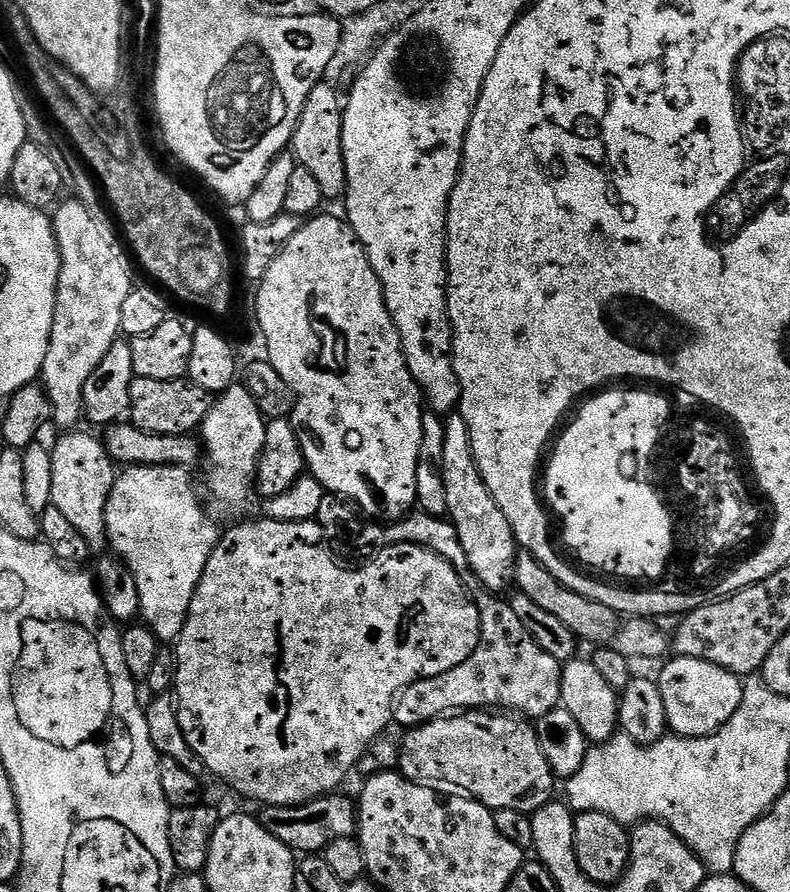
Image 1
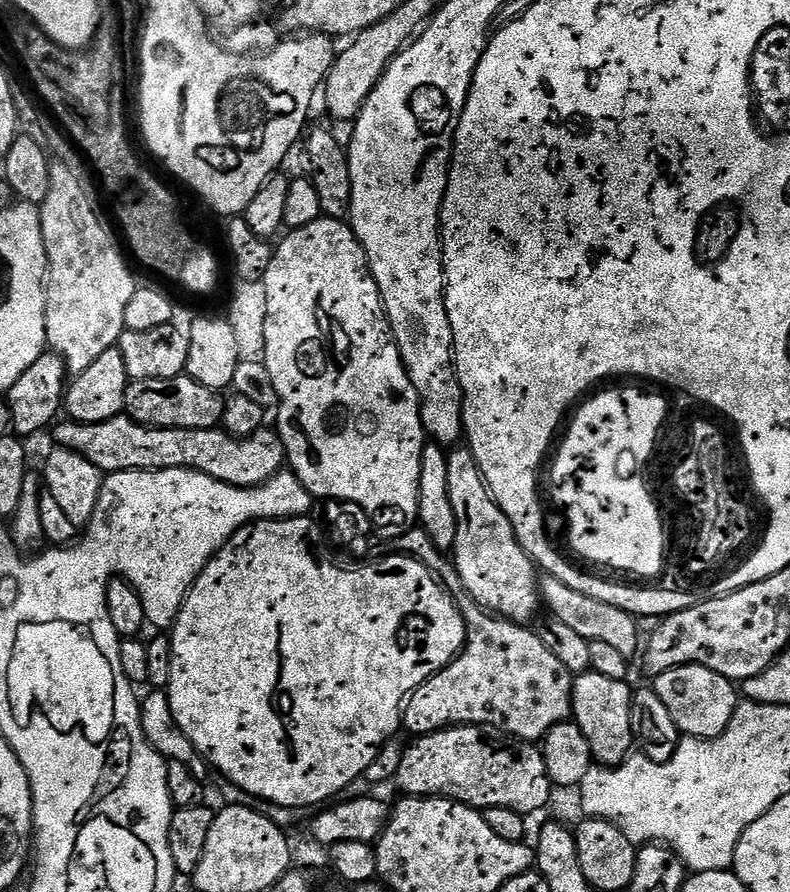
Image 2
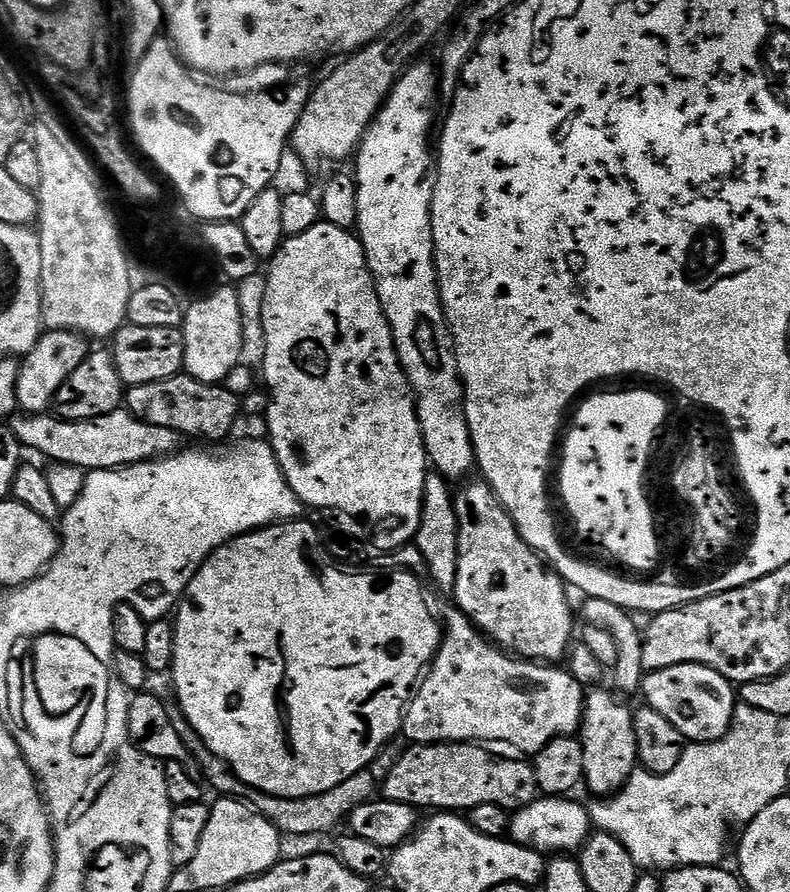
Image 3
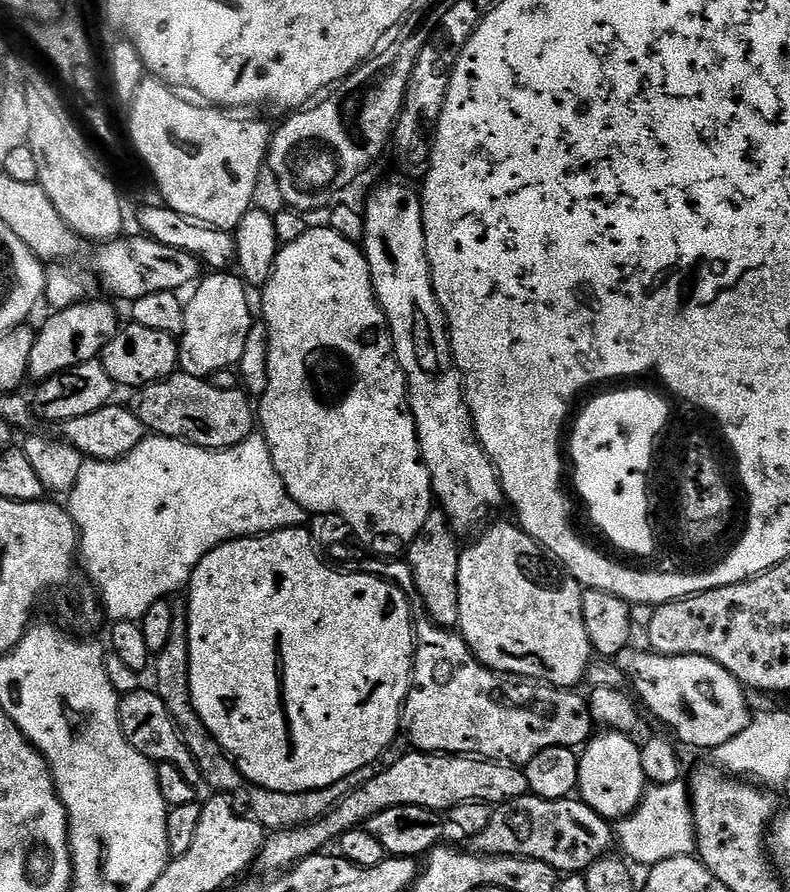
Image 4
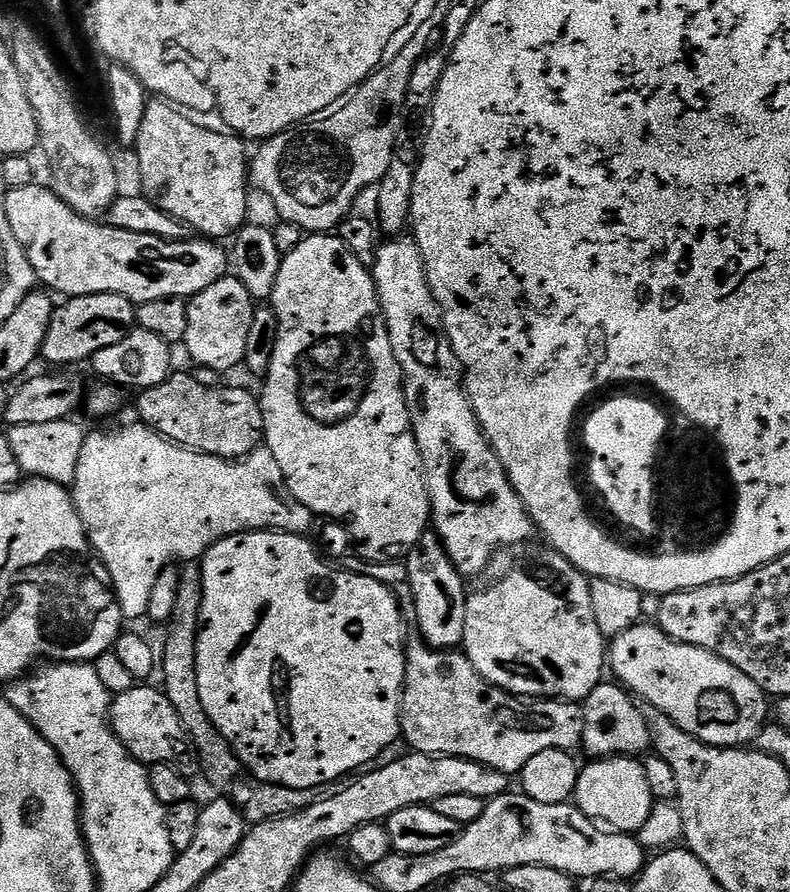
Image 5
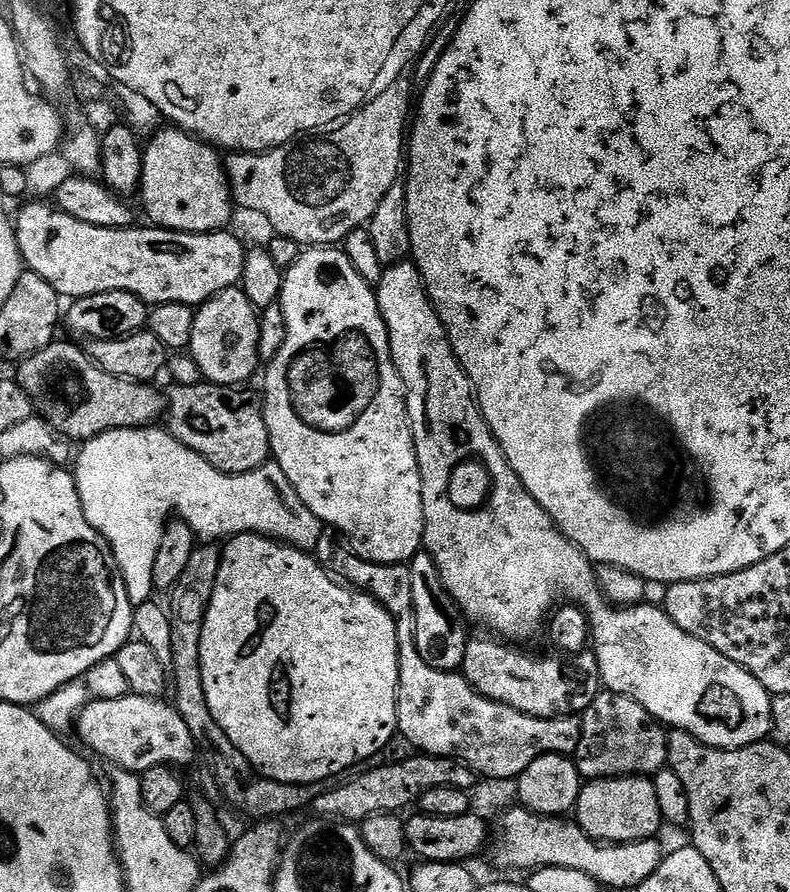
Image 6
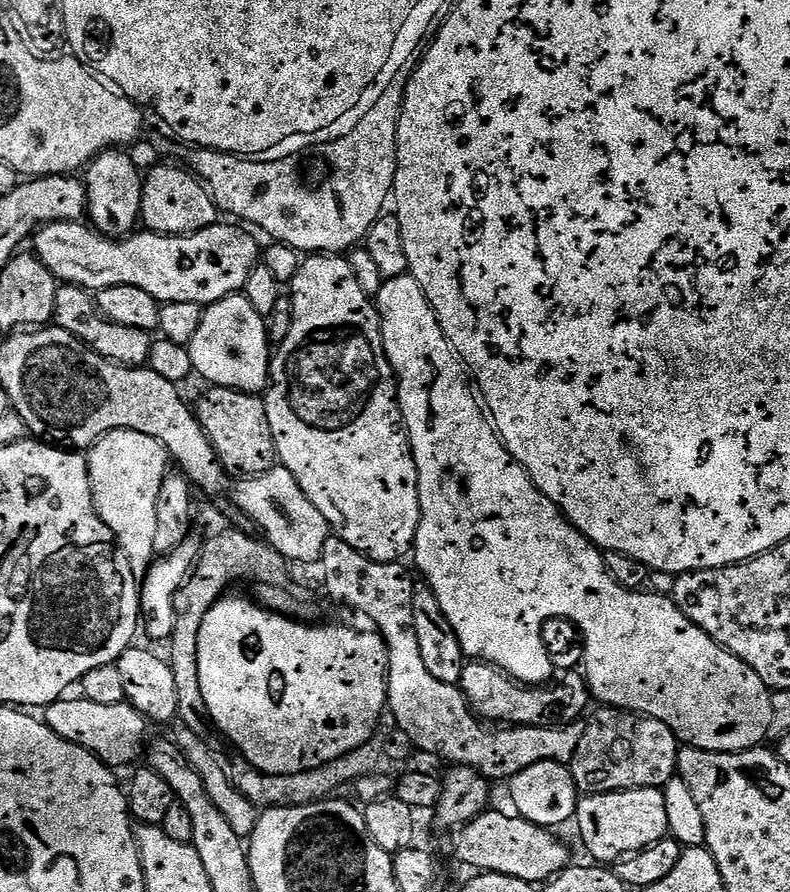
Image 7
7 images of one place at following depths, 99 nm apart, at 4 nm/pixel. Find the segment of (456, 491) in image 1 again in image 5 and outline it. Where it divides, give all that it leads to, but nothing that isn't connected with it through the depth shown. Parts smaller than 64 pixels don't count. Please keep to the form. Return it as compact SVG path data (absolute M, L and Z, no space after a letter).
M544 546L541 552L536 552L525 564L520 564L501 584L496 584L493 588L488 588L485 592L472 592L466 602L466 634L462 651L468 660L478 670L478 674L487 684L492 684L496 688L506 690L512 696L521 698L539 698L542 700L570 700L573 702L583 702L597 686L605 679L606 672L606 637L602 630L598 630L598 622L594 622L592 617L592 603L590 602L590 580L584 573L579 572L573 564L568 561L560 552L551 546Z

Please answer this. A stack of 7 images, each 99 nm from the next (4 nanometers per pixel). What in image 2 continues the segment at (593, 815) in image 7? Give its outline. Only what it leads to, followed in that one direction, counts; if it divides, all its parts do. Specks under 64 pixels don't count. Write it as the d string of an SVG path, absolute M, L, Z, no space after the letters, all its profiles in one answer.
M586 671L572 681L572 716L574 722L586 734L590 742L592 759L600 766L621 764L633 751L632 723L630 710L634 688L628 680L606 678L606 674Z

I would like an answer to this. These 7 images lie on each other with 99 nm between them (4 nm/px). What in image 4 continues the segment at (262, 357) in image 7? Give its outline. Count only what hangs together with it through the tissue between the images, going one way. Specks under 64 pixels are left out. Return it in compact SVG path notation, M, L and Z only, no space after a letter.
M216 270L205 275L195 285L194 291L196 293L187 297L184 306L184 332L178 337L179 367L186 374L201 378L223 368L235 369L254 323L252 308L248 305L249 289L239 275L228 270Z

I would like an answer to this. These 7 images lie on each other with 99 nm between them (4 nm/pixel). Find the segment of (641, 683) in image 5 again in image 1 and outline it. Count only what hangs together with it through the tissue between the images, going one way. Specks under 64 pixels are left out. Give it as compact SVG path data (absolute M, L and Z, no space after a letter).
M685 656L669 659L664 666L658 675L658 683L662 702L666 706L668 727L675 735L710 736L732 717L734 710L738 710L744 685L741 677L735 676L730 670L722 670L722 666Z

